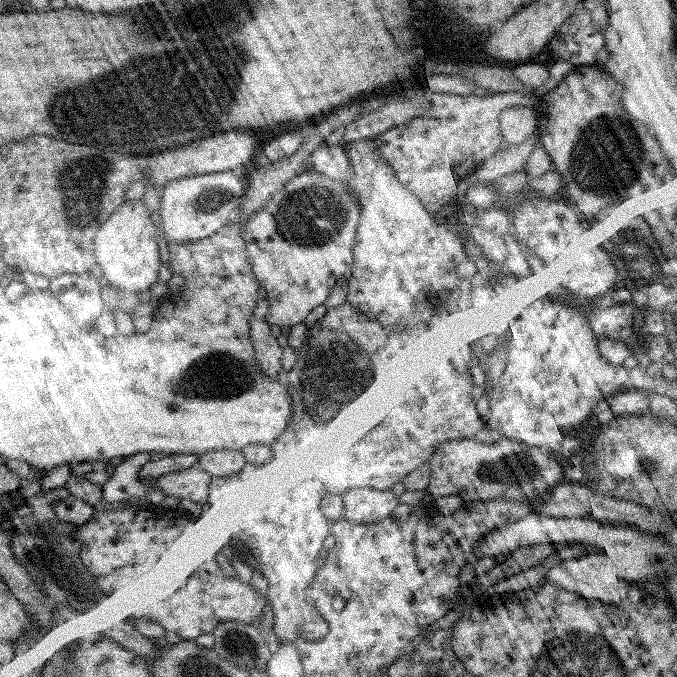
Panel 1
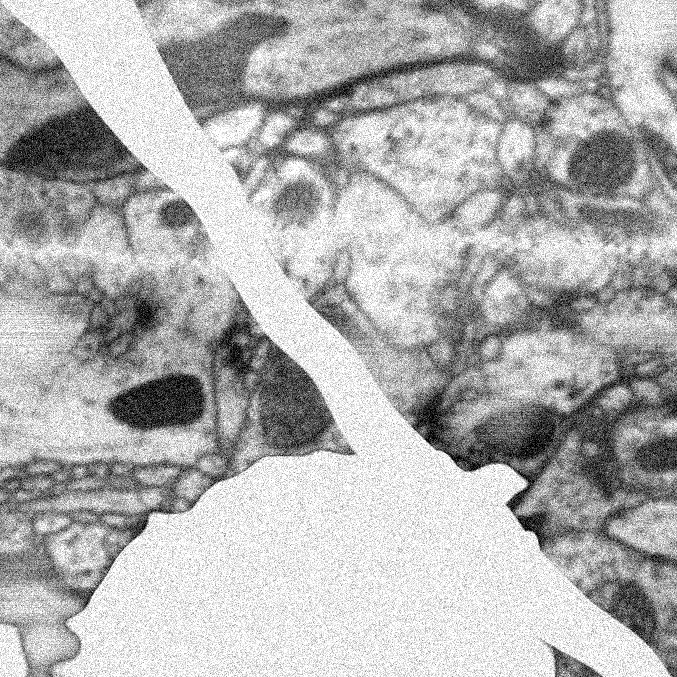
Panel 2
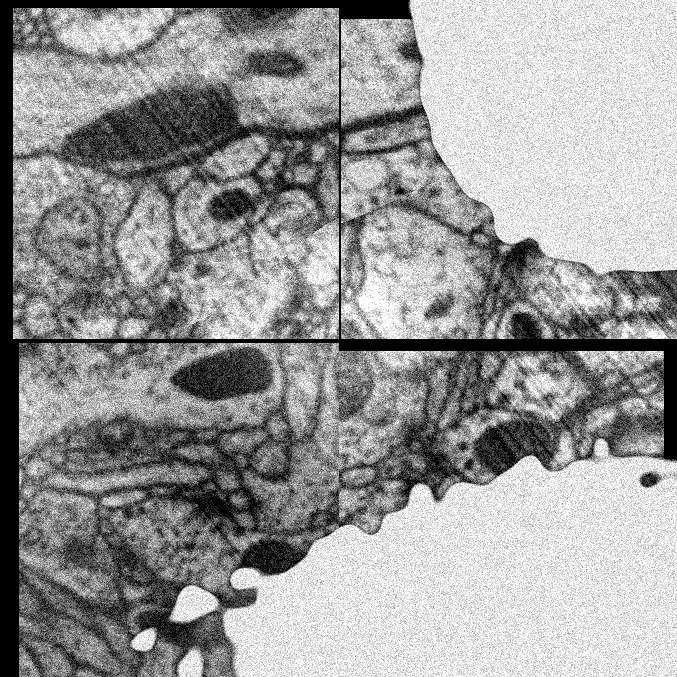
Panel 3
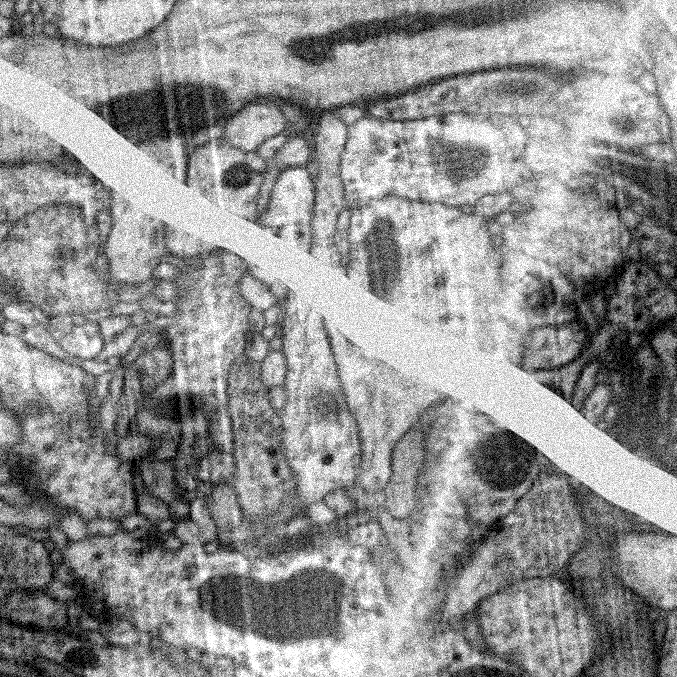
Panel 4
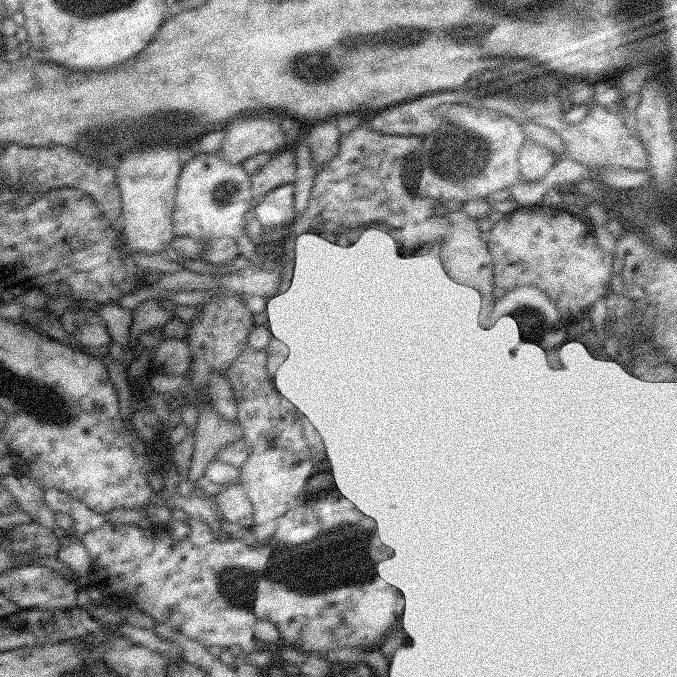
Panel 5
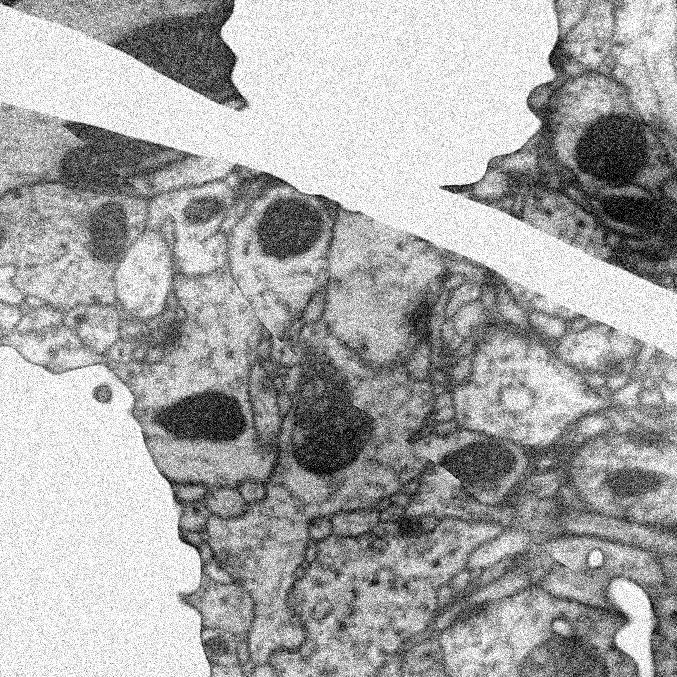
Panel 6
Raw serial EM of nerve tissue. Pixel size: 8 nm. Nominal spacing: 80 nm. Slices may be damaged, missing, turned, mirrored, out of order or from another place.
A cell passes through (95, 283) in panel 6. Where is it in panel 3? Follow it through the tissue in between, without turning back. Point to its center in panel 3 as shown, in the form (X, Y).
(29, 187)

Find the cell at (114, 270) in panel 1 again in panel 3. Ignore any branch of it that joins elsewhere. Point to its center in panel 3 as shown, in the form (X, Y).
(145, 242)

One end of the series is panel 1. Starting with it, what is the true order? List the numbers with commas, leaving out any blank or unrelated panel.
1, 6, 2, 3, 4, 5

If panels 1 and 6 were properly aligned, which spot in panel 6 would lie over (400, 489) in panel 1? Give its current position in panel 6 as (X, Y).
(382, 508)

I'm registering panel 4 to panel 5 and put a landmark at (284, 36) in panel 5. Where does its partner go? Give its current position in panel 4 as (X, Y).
(294, 19)

